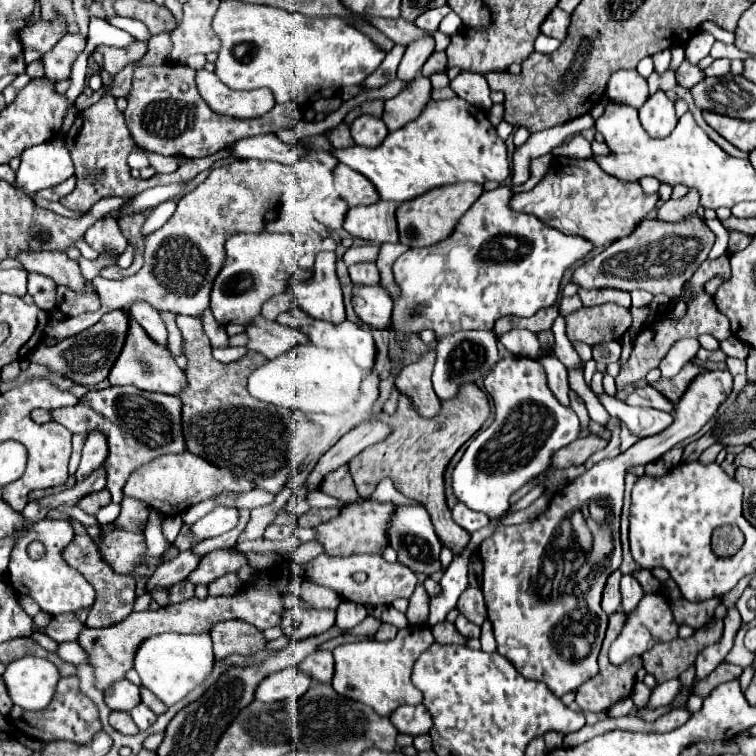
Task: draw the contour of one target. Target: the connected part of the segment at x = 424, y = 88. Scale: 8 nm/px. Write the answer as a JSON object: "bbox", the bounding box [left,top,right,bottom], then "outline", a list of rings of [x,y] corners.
{"bbox":[383,74,431,130],"outline":[[[419,74],[399,96],[385,102],[383,122],[389,130],[399,130],[409,120],[415,120],[419,116],[419,112],[427,104],[427,98],[431,98],[431,82],[429,78]]]}

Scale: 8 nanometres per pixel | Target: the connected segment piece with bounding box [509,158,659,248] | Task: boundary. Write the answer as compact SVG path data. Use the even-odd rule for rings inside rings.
M553 158L543 180L529 192L513 194L509 206L515 212L533 214L547 226L589 240L593 246L607 246L635 230L655 208L659 194L645 194L639 182L621 182L607 176L593 158Z

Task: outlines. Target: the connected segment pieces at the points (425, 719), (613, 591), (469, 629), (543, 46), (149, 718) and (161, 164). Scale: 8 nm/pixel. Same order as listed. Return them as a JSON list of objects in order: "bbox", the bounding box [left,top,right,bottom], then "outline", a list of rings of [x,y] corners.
[{"bbox":[389,704,433,736],"outline":[[[423,704],[417,706],[399,706],[389,720],[393,722],[393,726],[403,732],[403,734],[411,734],[411,736],[419,736],[419,734],[427,734],[433,726],[431,714],[427,712],[427,708]]]},{"bbox":[601,570,621,616],"outline":[[[615,570],[609,578],[607,584],[603,588],[603,598],[601,598],[601,608],[607,616],[611,616],[613,612],[621,610],[621,592],[619,592],[619,580],[621,580],[621,572]]]},{"bbox":[455,614,481,640],"outline":[[[459,614],[459,618],[455,620],[455,626],[457,626],[457,630],[469,640],[469,638],[479,638],[479,634],[481,634],[481,628],[479,626],[475,626],[475,624],[471,624],[467,618],[463,618],[463,614]]]},{"bbox":[535,34,559,54],"outline":[[[539,34],[537,40],[535,40],[535,52],[541,52],[541,54],[551,54],[555,52],[555,48],[559,48],[559,40],[551,38],[551,36],[545,36],[545,34]]]},{"bbox":[129,704,157,730],"outline":[[[137,704],[129,714],[131,714],[133,722],[139,726],[139,730],[147,730],[157,720],[157,716],[145,704]]]},{"bbox":[141,150,179,172],"outline":[[[141,150],[141,152],[145,152],[145,154],[147,154],[149,164],[151,164],[157,172],[175,172],[175,170],[179,168],[179,164],[177,164],[177,160],[175,160],[175,158],[159,156],[159,154],[155,154],[155,152],[147,152],[147,150]]]}]

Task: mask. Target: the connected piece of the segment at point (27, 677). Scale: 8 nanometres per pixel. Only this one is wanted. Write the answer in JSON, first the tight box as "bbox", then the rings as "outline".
{"bbox":[3,656,59,710],"outline":[[[25,656],[25,658],[13,660],[11,664],[7,664],[7,668],[3,672],[3,682],[7,686],[7,692],[13,700],[13,704],[21,706],[23,710],[43,710],[51,702],[57,682],[33,682],[31,662],[33,662],[33,666],[49,666],[49,668],[53,666],[53,674],[59,676],[59,670],[49,660]]]}

